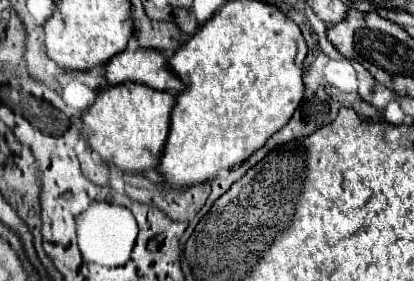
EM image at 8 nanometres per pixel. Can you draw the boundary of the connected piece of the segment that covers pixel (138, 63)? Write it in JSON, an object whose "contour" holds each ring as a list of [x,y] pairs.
{"contour":[[[136,49],[122,51],[106,63],[106,81],[110,85],[118,85],[124,81],[144,83],[152,89],[160,91],[184,91],[186,83],[182,83],[176,73],[168,67],[166,57],[156,49]]]}

